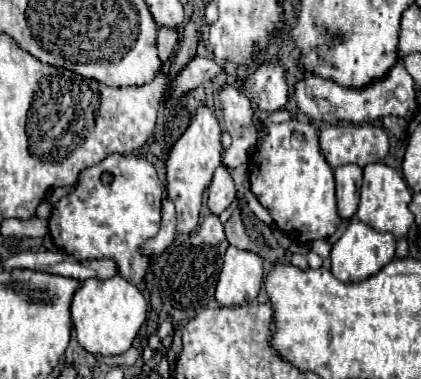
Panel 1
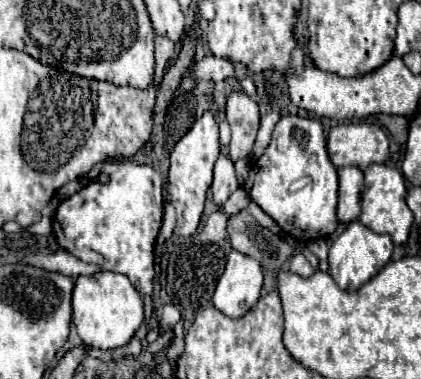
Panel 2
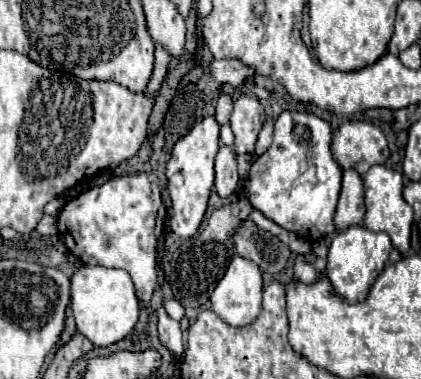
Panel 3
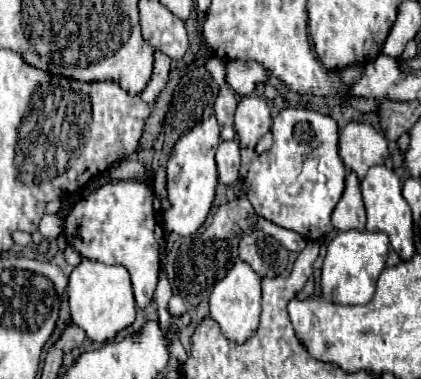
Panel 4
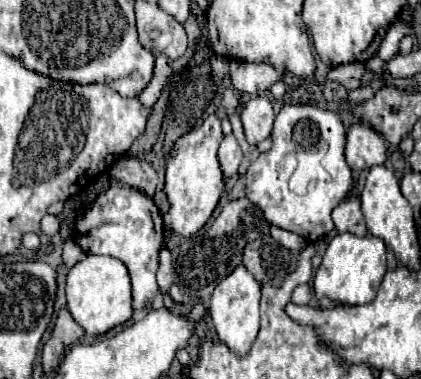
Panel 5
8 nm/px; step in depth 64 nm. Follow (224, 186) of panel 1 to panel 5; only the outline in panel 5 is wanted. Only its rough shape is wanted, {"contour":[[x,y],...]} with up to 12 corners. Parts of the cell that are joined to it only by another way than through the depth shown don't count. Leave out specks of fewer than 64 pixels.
{"contour":[[232,134],[218,148],[222,174],[238,172],[242,150]]}

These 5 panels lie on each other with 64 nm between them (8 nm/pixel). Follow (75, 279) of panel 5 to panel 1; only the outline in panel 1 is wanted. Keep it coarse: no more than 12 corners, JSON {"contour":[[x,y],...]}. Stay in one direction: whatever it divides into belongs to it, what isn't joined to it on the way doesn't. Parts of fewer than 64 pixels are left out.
{"contour":[[122,276],[84,280],[70,312],[78,344],[124,354],[146,300]]}

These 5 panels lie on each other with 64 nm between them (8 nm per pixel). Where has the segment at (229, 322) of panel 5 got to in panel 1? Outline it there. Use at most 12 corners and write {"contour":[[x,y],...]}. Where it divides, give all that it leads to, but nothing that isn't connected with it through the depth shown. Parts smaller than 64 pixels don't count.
{"contour":[[228,246],[216,286],[222,306],[254,300],[262,258]]}

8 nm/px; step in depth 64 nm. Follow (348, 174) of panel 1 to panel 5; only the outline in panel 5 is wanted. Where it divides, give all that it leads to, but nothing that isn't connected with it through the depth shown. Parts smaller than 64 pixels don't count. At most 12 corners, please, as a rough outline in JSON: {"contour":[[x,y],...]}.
{"contour":[[356,190],[334,208],[338,232],[368,234]]}

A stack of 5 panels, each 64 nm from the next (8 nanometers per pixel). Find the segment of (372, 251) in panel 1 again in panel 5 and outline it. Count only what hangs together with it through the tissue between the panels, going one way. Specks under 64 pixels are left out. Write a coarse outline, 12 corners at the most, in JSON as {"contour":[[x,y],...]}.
{"contour":[[338,234],[314,276],[324,306],[368,304],[386,272],[386,244]]}

